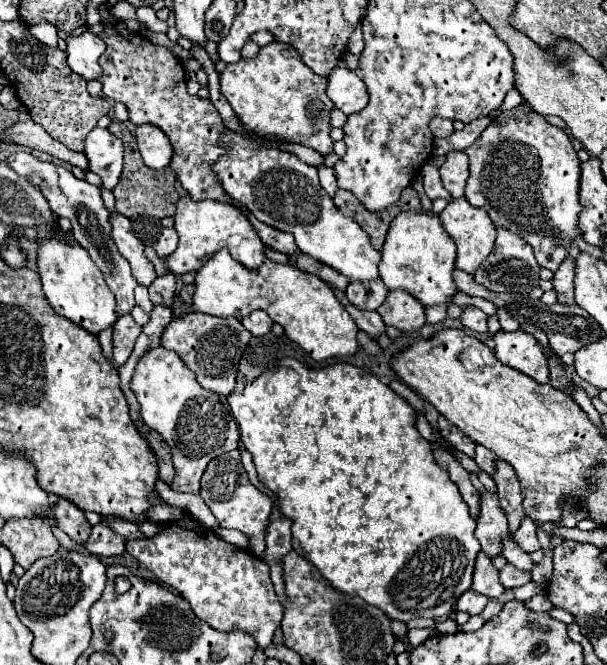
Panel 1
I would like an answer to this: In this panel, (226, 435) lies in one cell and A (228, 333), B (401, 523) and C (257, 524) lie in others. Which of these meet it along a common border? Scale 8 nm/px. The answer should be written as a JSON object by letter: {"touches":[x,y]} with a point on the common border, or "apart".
{"A":{"touches":[192,371]},"B":{"touches":[234,418]},"C":{"touches":[209,462]}}

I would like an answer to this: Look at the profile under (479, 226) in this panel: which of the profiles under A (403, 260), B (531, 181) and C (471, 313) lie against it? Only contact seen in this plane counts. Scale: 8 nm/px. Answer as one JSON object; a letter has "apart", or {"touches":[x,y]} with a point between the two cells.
{"A":{"touches":[451,238]},"B":{"touches":[482,209]},"C":"apart"}

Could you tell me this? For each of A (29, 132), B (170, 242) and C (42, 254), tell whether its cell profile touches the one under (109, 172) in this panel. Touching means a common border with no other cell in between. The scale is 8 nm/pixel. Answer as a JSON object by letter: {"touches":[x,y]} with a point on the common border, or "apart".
{"A":{"touches":[87,160]},"B":"apart","C":"apart"}

